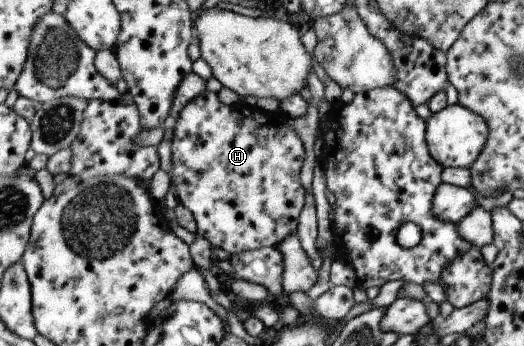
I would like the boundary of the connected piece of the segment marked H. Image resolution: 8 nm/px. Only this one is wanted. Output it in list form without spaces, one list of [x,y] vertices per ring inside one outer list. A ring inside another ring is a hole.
[[[207,90],[200,97],[183,107],[180,118],[181,120],[176,124],[176,134],[172,144],[172,151],[174,152],[173,168],[167,174],[170,177],[171,186],[174,184],[178,190],[180,204],[187,207],[194,216],[197,224],[197,236],[206,238],[212,247],[222,248],[232,256],[263,247],[277,247],[288,236],[297,234],[302,210],[306,206],[307,192],[301,184],[301,168],[303,168],[303,162],[305,162],[305,146],[303,146],[301,136],[287,124],[287,115],[281,111],[264,112],[255,106],[245,108],[243,105],[228,105],[219,98],[217,93]]]

